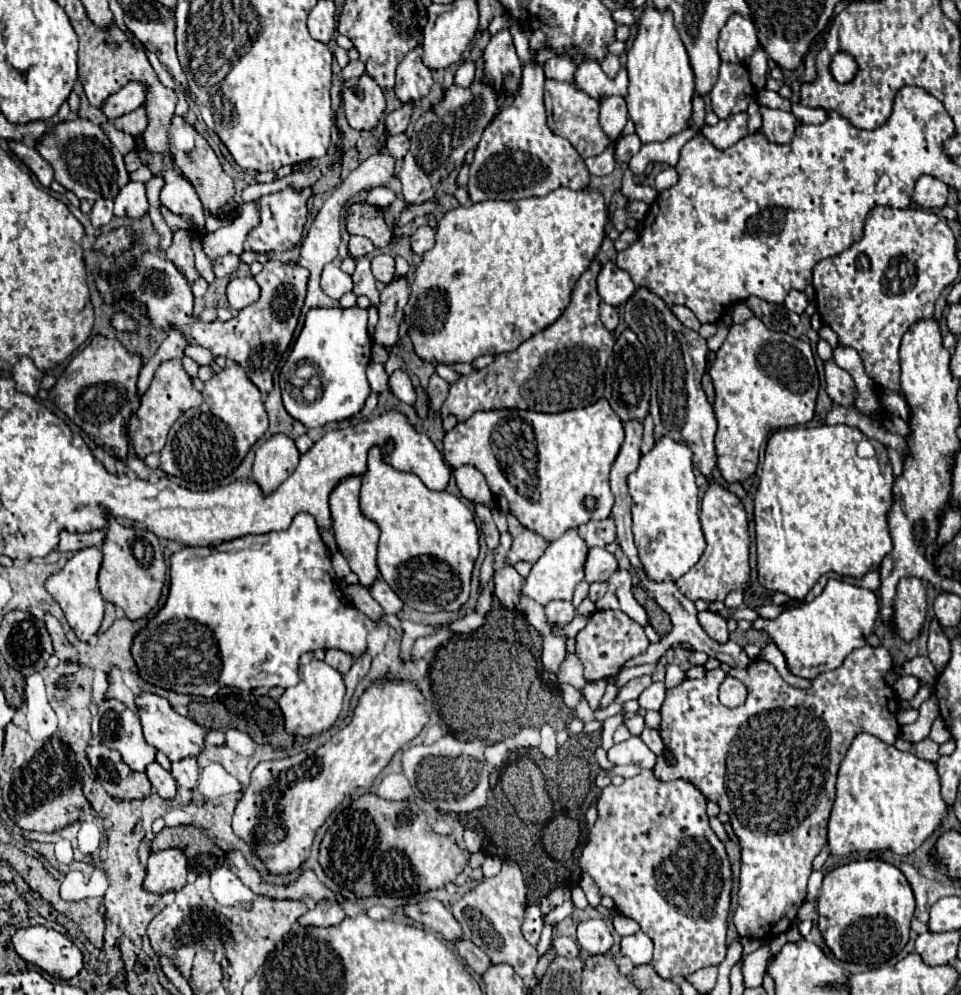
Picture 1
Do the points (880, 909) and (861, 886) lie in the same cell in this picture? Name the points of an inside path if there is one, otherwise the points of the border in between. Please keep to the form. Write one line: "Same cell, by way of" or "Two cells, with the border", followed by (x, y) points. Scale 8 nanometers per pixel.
Same cell, by way of (879, 901)

